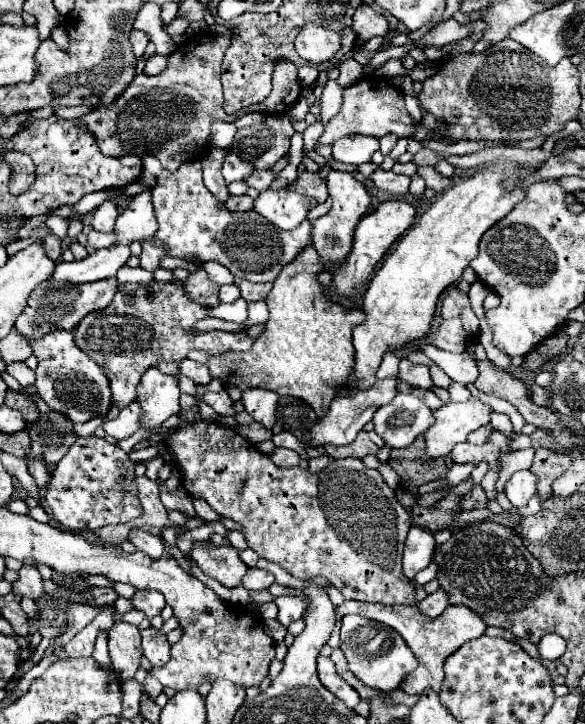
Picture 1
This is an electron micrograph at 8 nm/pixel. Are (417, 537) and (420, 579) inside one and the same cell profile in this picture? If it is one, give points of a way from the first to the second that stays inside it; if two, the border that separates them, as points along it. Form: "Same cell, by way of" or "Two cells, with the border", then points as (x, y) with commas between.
Two cells, with the border (413, 580), (416, 574), (419, 571), (426, 569), (426, 567), (428, 567), (433, 560)

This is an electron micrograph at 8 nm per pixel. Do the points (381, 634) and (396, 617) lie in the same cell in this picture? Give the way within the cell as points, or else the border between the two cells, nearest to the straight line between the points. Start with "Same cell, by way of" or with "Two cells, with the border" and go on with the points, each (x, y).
Two cells, with the border (347, 615), (361, 615), (366, 619), (373, 619), (388, 625), (388, 627), (392, 627), (404, 639), (406, 645), (414, 652), (415, 656)

